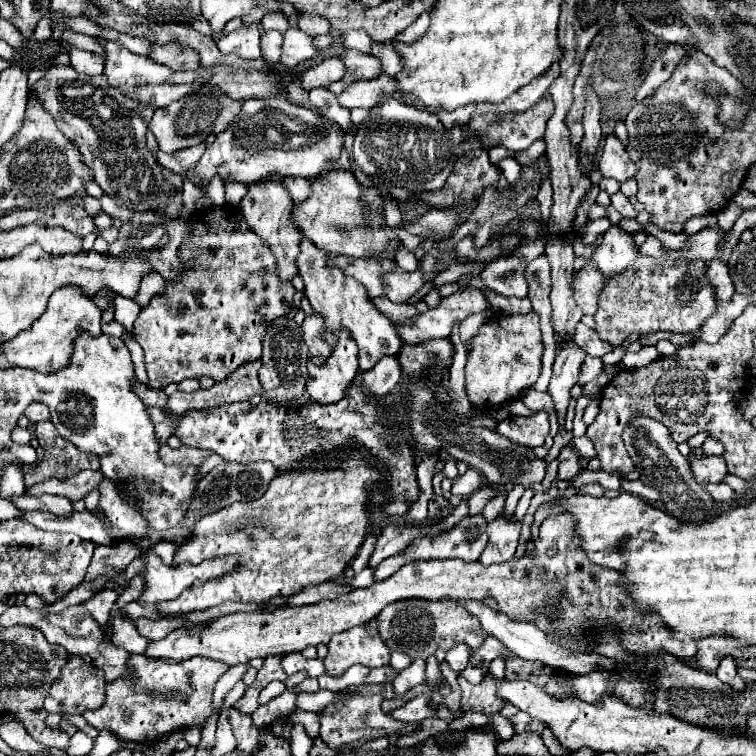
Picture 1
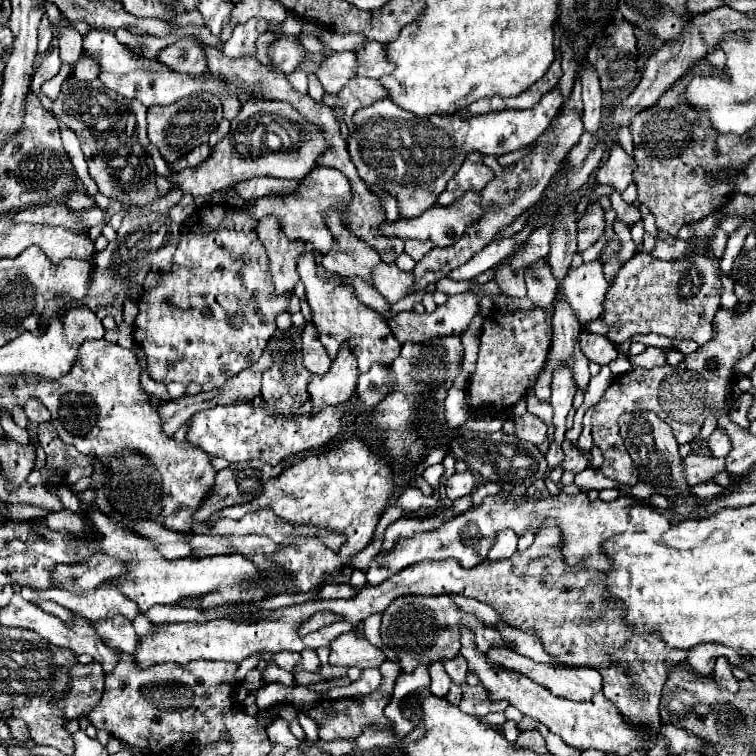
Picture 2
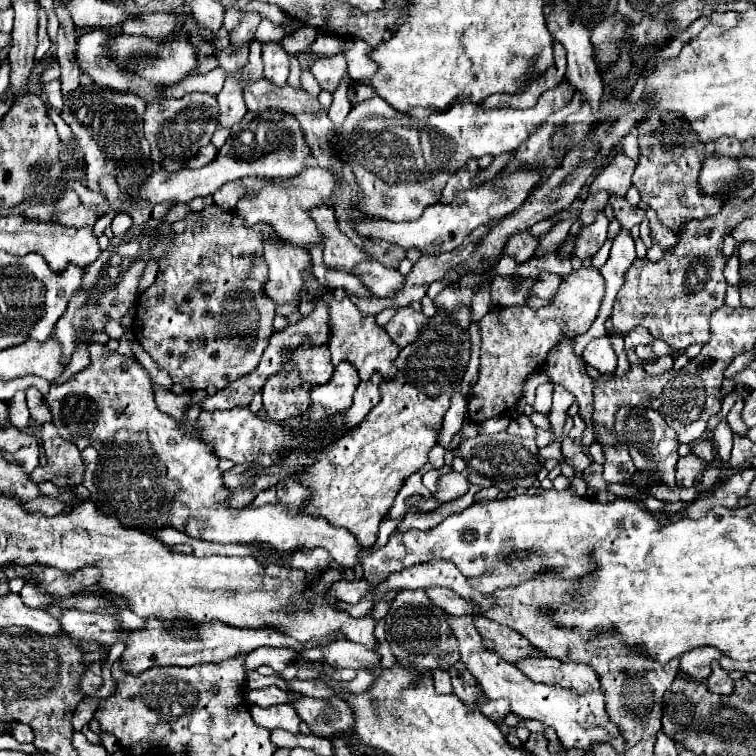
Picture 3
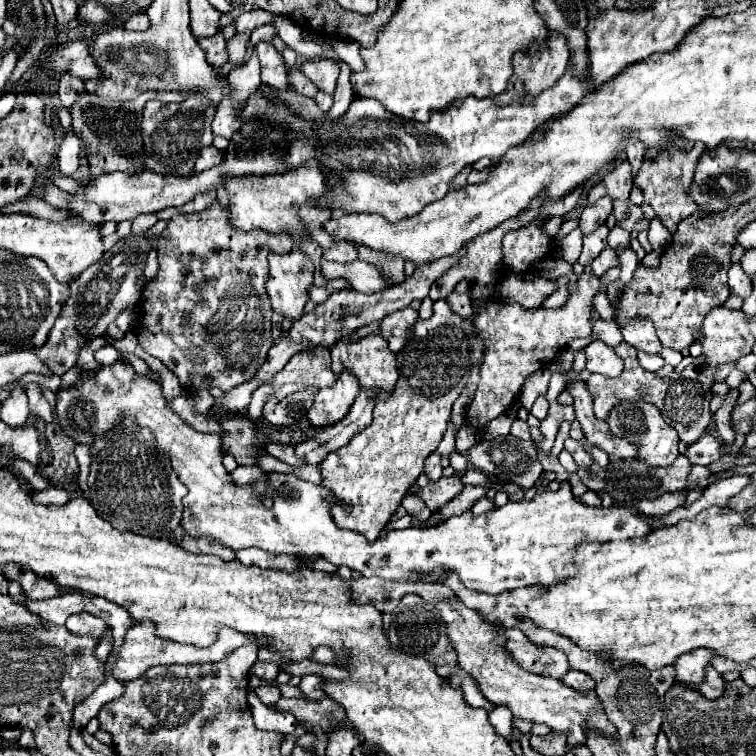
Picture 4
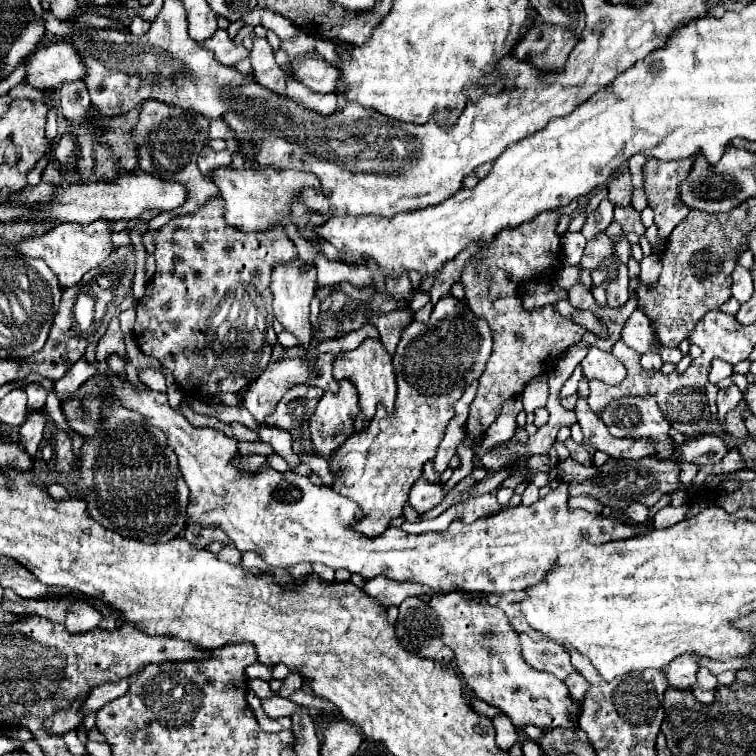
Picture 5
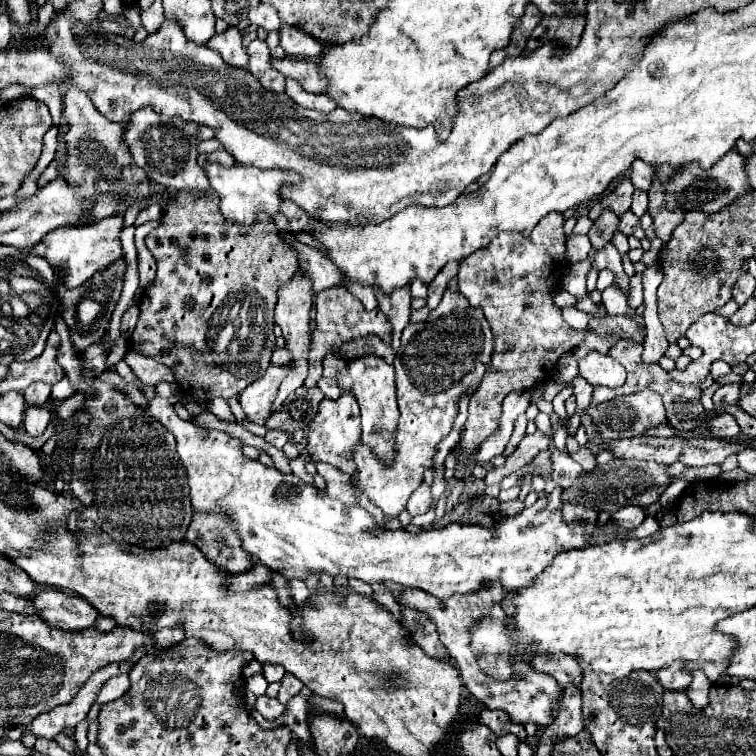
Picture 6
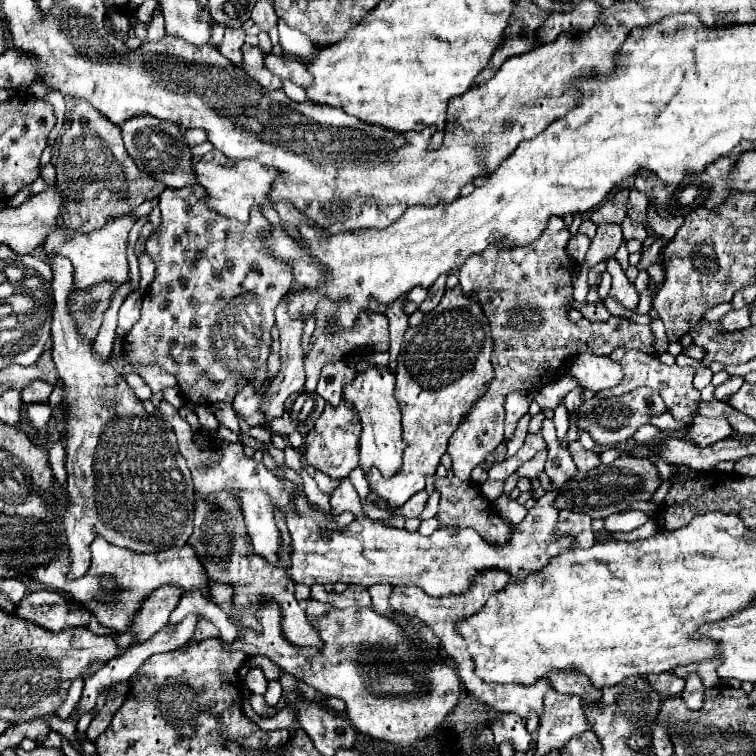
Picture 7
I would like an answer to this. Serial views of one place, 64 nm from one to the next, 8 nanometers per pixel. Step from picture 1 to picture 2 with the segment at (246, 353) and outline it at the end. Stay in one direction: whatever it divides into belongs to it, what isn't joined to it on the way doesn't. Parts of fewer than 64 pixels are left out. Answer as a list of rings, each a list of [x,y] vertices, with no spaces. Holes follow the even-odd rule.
[[[206,204],[202,208],[198,208],[184,224],[180,224],[180,242],[178,242],[178,248],[174,252],[174,258],[172,258],[172,270],[170,272],[162,272],[160,274],[160,280],[158,280],[158,286],[150,288],[148,292],[144,292],[136,302],[138,302],[138,316],[134,320],[134,340],[136,344],[146,352],[148,356],[148,366],[150,366],[150,376],[160,382],[160,384],[170,384],[170,382],[182,382],[184,386],[188,382],[198,382],[198,384],[204,384],[204,382],[212,382],[214,386],[222,386],[228,378],[236,376],[238,372],[250,368],[250,364],[254,364],[262,350],[266,348],[268,340],[272,338],[274,330],[276,330],[276,316],[280,312],[286,310],[288,306],[288,300],[290,296],[276,296],[272,292],[272,276],[268,276],[268,256],[264,252],[264,246],[260,244],[258,240],[258,234],[256,234],[256,226],[258,222],[252,220],[252,216],[248,216],[248,212],[240,210],[238,206],[228,206],[228,204]]]

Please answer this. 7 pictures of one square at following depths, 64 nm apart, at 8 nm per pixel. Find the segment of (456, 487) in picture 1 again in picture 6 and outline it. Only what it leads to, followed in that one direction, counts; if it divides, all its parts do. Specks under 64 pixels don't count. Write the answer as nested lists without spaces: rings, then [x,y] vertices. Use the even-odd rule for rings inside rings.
[[[424,482],[408,500],[406,504],[406,510],[410,516],[418,516],[418,514],[424,514],[428,512],[428,506],[430,506],[430,488],[428,484]]]

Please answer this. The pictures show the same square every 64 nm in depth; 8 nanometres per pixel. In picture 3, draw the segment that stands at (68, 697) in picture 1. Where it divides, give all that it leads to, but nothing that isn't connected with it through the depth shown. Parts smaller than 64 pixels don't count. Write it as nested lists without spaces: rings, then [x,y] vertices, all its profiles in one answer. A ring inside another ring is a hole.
[[[94,662],[94,664],[86,670],[86,674],[80,678],[80,690],[82,690],[86,696],[92,696],[92,694],[96,694],[96,690],[100,688],[100,684],[102,684],[100,664]]]

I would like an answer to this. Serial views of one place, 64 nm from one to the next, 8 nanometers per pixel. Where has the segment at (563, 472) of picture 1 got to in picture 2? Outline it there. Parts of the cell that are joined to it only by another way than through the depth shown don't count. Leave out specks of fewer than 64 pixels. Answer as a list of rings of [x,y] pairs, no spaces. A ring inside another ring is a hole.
[[[564,440],[562,444],[562,450],[564,450],[564,470],[572,470],[572,472],[582,472],[584,468],[590,466],[590,460],[584,456],[584,452],[580,452],[570,440]]]

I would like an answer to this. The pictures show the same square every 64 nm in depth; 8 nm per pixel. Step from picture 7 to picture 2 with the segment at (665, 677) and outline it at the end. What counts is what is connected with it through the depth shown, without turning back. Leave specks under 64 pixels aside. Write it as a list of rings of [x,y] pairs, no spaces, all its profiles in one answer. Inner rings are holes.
[[[698,644],[696,648],[692,648],[686,656],[686,664],[700,676],[710,676],[712,674],[712,668],[714,668],[714,662],[720,658],[720,656],[726,656],[730,662],[734,664],[752,664],[754,660],[740,660],[730,648],[724,648],[720,644]]]

